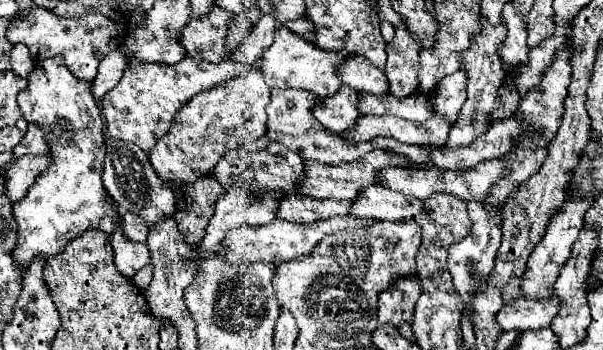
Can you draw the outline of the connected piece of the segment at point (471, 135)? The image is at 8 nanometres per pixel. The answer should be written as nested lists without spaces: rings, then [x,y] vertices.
[[[481,22],[481,32],[475,36],[473,44],[461,54],[461,66],[469,78],[467,102],[463,104],[455,126],[451,128],[445,146],[469,146],[479,134],[485,134],[487,126],[491,126],[487,122],[487,110],[495,106],[499,82],[503,82],[503,64],[499,62],[499,46],[505,42],[505,38],[507,38],[505,22],[501,22],[499,26],[489,26],[487,22]]]

